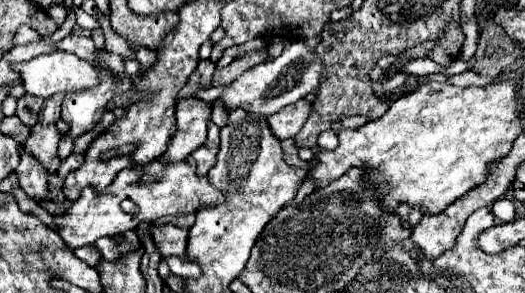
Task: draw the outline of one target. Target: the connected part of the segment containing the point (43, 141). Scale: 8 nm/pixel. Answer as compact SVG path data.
M55 98L45 100L43 108L39 112L37 124L31 128L31 134L27 142L23 144L25 152L31 154L49 174L57 174L59 160L57 160L57 146L61 134L55 128L55 122L59 120L59 102Z

